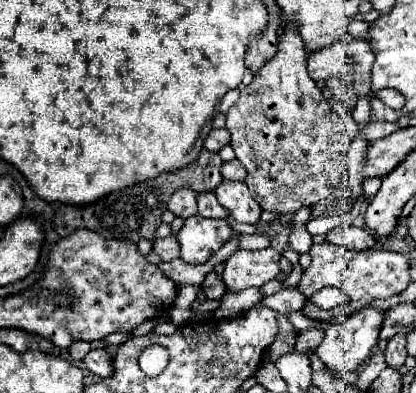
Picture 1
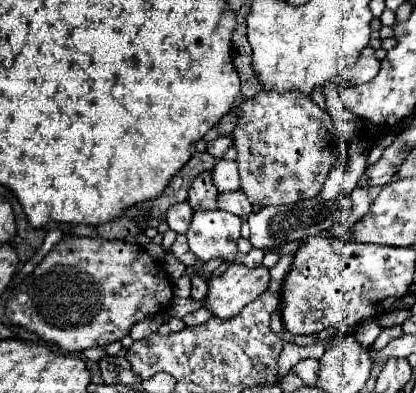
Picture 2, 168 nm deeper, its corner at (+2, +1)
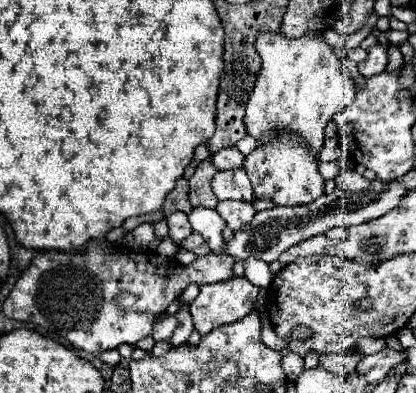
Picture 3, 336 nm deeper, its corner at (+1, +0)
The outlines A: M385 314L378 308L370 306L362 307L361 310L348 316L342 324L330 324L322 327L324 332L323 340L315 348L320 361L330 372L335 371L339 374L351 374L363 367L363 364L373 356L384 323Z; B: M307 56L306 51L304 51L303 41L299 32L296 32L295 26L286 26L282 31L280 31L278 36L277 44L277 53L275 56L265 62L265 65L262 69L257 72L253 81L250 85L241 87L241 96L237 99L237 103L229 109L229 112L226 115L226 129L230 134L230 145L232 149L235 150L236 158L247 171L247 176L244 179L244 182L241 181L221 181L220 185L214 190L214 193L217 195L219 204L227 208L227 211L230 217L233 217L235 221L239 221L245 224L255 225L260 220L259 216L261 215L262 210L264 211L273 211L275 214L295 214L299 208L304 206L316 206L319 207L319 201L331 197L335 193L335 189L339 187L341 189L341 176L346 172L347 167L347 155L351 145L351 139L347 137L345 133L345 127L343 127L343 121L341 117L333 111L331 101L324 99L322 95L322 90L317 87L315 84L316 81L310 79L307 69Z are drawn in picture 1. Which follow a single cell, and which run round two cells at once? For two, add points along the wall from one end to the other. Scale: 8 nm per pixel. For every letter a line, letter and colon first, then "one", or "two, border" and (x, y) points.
A: one
B: two, border (243, 183), (251, 196), (261, 210)

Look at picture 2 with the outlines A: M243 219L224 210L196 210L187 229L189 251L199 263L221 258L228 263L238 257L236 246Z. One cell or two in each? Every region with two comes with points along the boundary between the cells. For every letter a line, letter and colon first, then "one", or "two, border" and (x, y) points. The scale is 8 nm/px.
A: one

